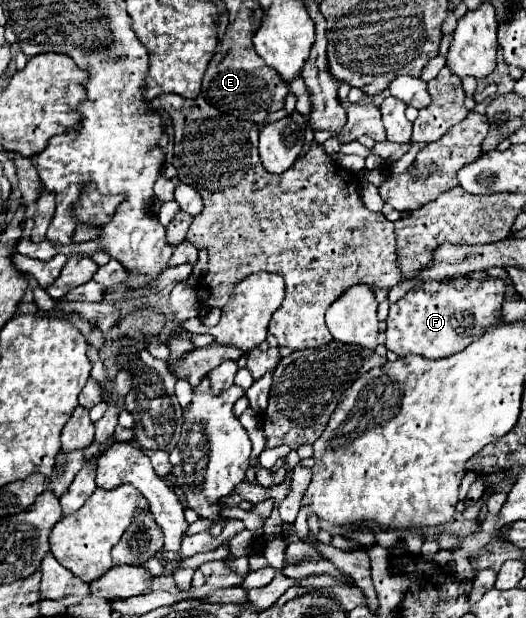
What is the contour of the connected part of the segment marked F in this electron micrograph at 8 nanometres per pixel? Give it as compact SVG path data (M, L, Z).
M489 277L487 281L475 281L475 279L453 279L453 281L441 281L441 283L425 283L425 285L439 285L437 291L410 290L402 299L392 304L386 319L386 348L399 357L405 355L421 355L427 359L441 359L449 357L453 353L463 351L469 343L479 339L489 327L497 325L501 319L501 303L505 293L505 283L501 279Z

